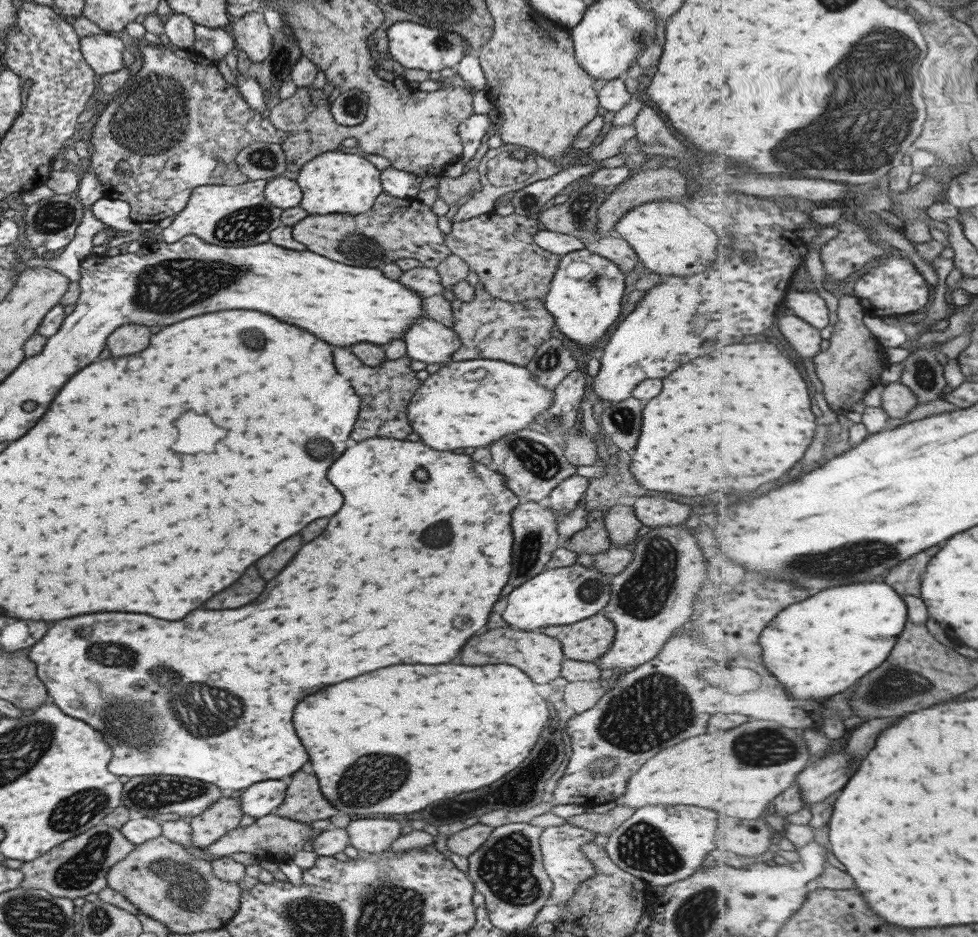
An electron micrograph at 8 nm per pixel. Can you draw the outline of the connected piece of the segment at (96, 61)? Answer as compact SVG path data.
M108 33L78 38L78 45L83 61L96 75L117 72L129 59L121 40Z

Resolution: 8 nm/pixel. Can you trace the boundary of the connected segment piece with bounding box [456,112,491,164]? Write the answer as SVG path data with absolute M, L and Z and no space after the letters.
M472 112L459 123L456 133L462 142L461 160L463 164L473 158L475 150L479 148L479 144L485 139L485 134L490 128L491 124L486 114Z

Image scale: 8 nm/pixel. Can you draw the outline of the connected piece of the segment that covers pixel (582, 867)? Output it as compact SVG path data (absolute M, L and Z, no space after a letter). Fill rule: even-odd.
M564 825L543 828L538 838L542 856L542 865L552 883L550 896L559 901L559 906L565 904L575 892L575 888L591 879L597 872L596 866L580 851L583 843L593 841L594 833L578 826Z

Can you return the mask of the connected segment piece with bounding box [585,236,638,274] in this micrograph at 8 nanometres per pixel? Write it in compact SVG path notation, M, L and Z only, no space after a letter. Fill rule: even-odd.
M601 237L586 244L585 248L615 264L623 274L633 270L638 261L634 250L622 238Z

